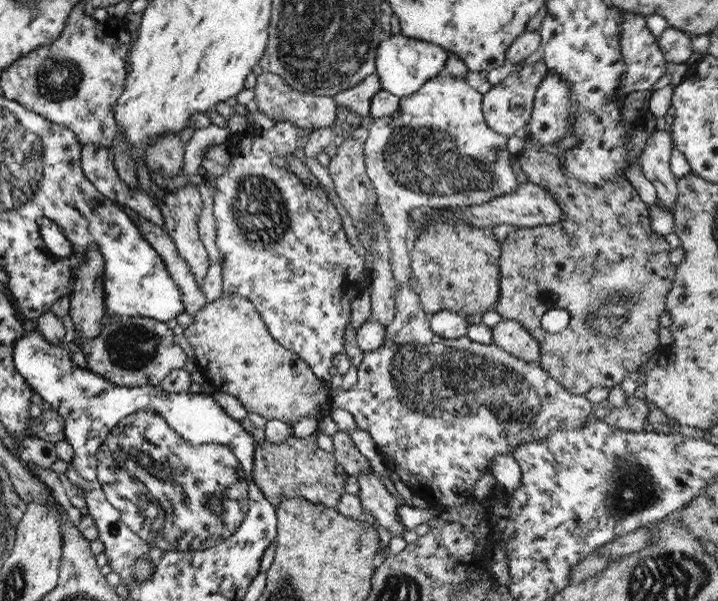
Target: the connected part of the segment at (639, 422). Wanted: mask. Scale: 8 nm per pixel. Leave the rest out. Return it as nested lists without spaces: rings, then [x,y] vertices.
[[[633,395],[626,396],[626,399],[625,407],[609,406],[610,411],[603,422],[615,428],[623,428],[623,431],[639,432],[643,430],[643,422],[648,413],[647,404]]]

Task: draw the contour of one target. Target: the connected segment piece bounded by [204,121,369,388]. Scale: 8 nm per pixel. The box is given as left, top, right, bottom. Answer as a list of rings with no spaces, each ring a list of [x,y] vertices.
[[[276,121],[273,128],[267,129],[265,132],[260,132],[249,154],[238,155],[234,153],[229,159],[226,169],[221,173],[221,176],[213,178],[208,175],[204,183],[211,185],[213,189],[212,214],[215,216],[215,228],[217,228],[214,242],[216,243],[220,258],[224,260],[221,267],[222,292],[236,294],[253,304],[254,309],[257,311],[257,314],[259,314],[259,319],[265,324],[271,338],[276,340],[283,348],[298,354],[298,357],[309,366],[313,374],[322,382],[323,386],[329,388],[330,376],[327,373],[327,368],[332,365],[333,355],[343,351],[343,333],[350,320],[350,302],[354,298],[357,298],[361,289],[367,286],[369,268],[366,260],[359,257],[353,250],[353,247],[351,247],[351,244],[345,239],[345,232],[341,226],[339,214],[327,200],[327,194],[319,186],[318,182],[315,182],[315,187],[313,187],[313,185],[309,185],[309,183],[303,183],[296,173],[288,172],[282,167],[279,168],[273,165],[273,158],[283,158],[288,154],[293,155],[293,152],[295,152],[299,146],[303,147],[309,132],[309,130],[295,127],[289,122]]]

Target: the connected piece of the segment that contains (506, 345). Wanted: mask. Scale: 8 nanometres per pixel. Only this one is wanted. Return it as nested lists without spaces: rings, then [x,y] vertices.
[[[501,319],[490,329],[492,343],[501,347],[515,358],[520,358],[525,362],[538,362],[539,347],[538,342],[531,337],[519,323],[513,320]]]

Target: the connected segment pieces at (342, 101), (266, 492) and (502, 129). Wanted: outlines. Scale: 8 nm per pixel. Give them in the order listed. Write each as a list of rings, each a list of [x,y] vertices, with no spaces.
[[[369,75],[362,82],[355,85],[349,90],[343,90],[339,94],[332,96],[337,105],[344,106],[351,113],[369,120],[370,98],[382,90],[379,85],[379,77],[377,75]]]
[[[292,434],[281,444],[271,444],[266,440],[254,442],[252,481],[274,507],[278,506],[280,498],[303,498],[336,508],[344,493],[347,475],[335,472],[333,455],[319,449],[313,437],[313,434],[305,438]]]
[[[541,60],[530,66],[525,66],[523,62],[521,62],[521,64],[512,65],[512,71],[509,75],[502,82],[491,86],[491,89],[482,95],[481,109],[485,125],[493,132],[507,139],[513,136],[515,130],[519,130],[527,125],[531,115],[535,90],[537,90],[537,86],[539,86],[539,82],[542,82],[543,78],[545,78],[547,71],[548,69]]]

